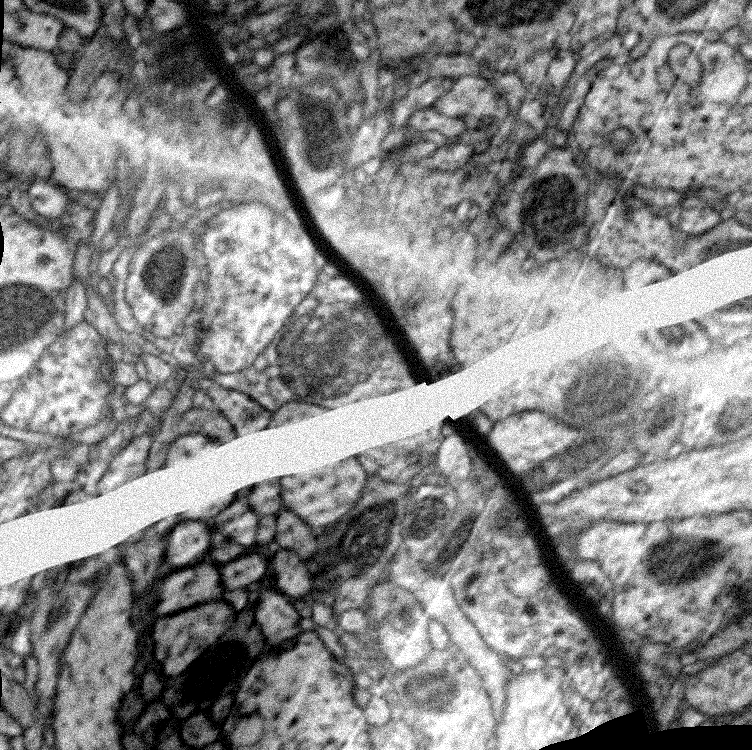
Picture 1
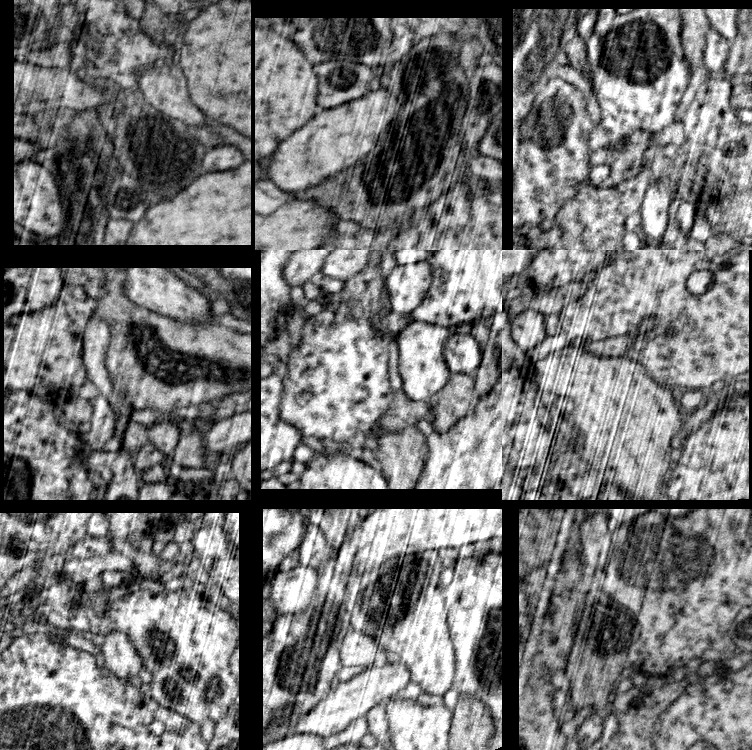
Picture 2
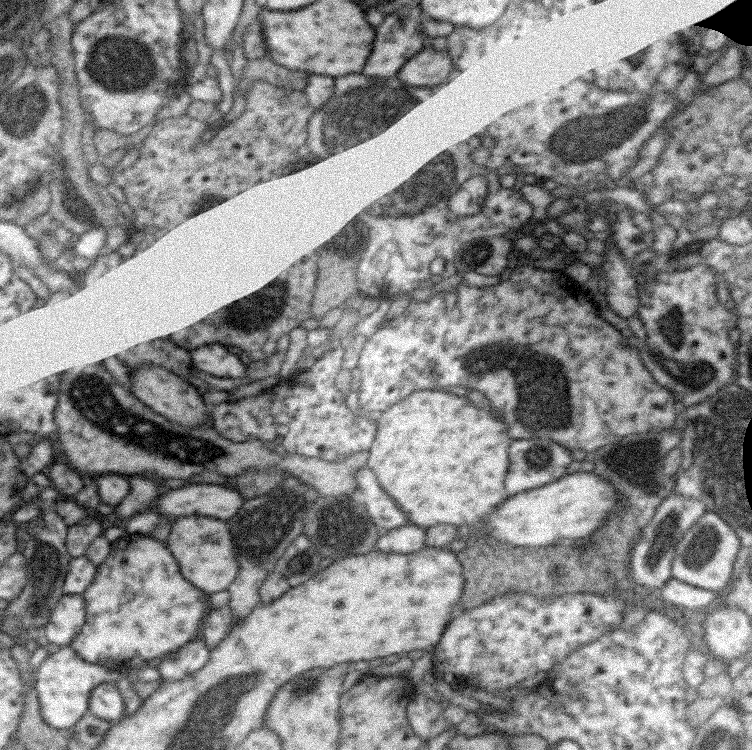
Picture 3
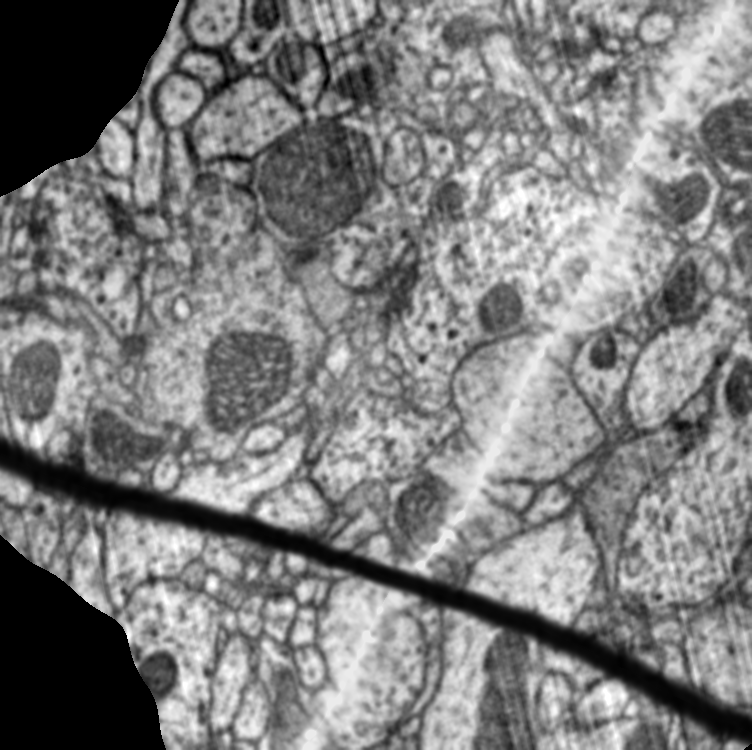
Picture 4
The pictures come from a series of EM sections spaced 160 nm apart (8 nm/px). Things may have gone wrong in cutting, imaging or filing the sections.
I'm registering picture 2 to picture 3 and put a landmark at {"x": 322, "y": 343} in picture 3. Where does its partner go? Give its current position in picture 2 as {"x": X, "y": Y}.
{"x": 602, "y": 724}

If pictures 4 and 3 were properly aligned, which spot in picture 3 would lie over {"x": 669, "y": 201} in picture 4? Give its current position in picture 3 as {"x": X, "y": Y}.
{"x": 682, "y": 372}

